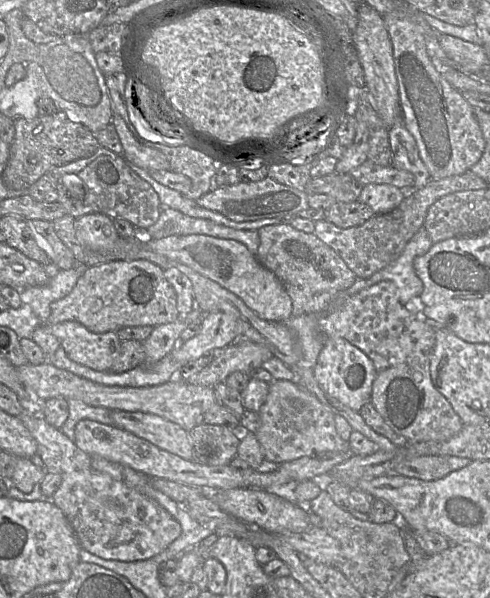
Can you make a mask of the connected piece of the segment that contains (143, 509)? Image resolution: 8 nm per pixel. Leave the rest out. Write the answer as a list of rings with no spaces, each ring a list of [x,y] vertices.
[[[27,407],[18,417],[36,440],[37,454],[41,457],[47,473],[60,474],[62,477],[61,485],[51,501],[70,522],[81,548],[106,560],[134,562],[160,554],[181,535],[181,525],[161,505],[128,487],[123,481],[94,470],[91,466],[92,456],[78,448],[72,436],[50,425],[36,409]]]

